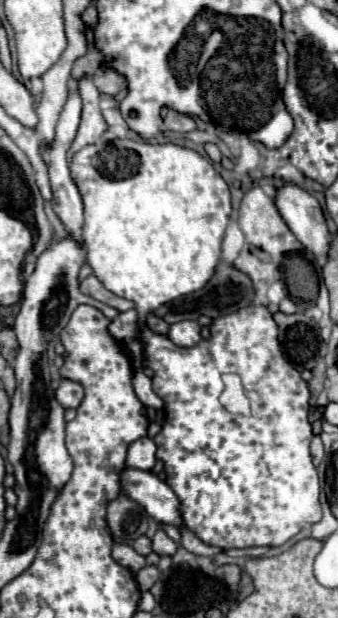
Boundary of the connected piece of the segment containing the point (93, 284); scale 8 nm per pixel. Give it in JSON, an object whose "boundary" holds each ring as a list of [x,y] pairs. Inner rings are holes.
{"boundary":[[[88,276],[88,278],[80,284],[80,290],[82,290],[82,294],[86,294],[86,296],[98,300],[98,302],[104,302],[104,304],[116,308],[118,312],[126,312],[126,310],[132,308],[132,302],[130,302],[130,300],[120,298],[120,296],[112,294],[110,290],[106,290],[96,276]]]}

